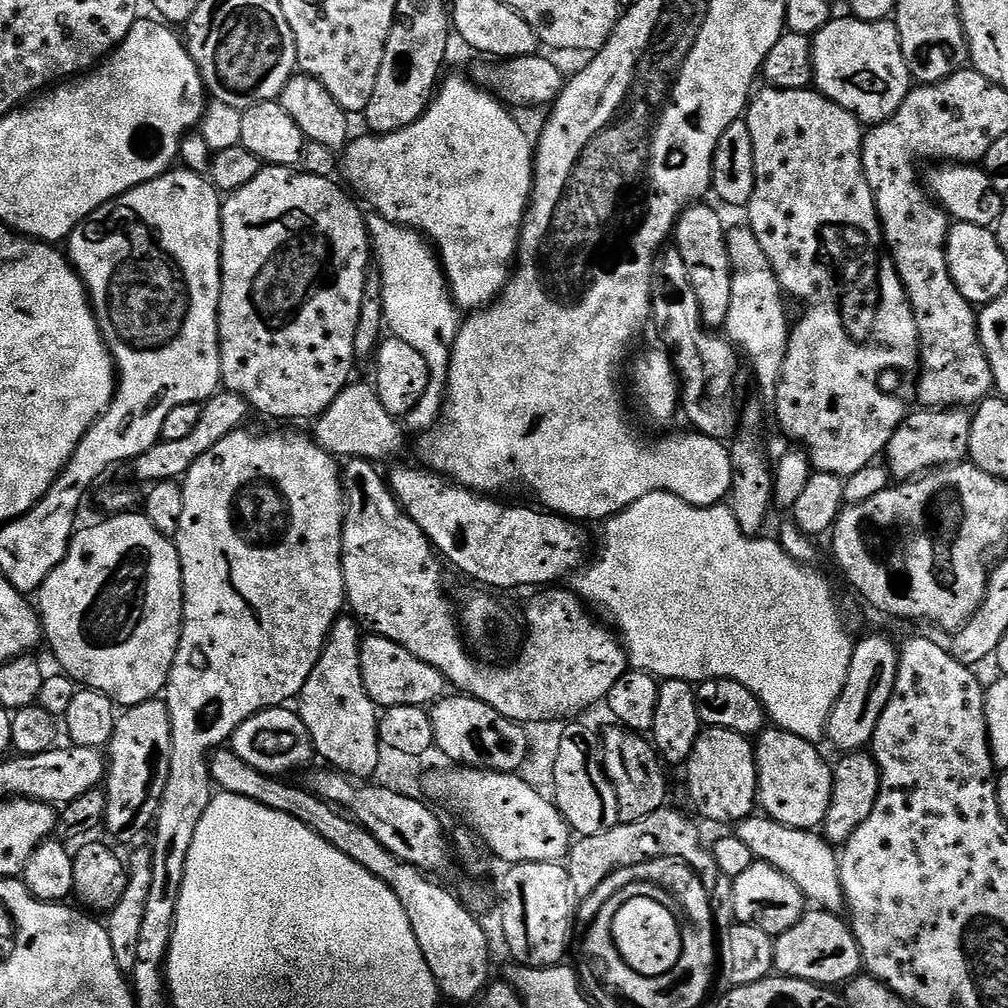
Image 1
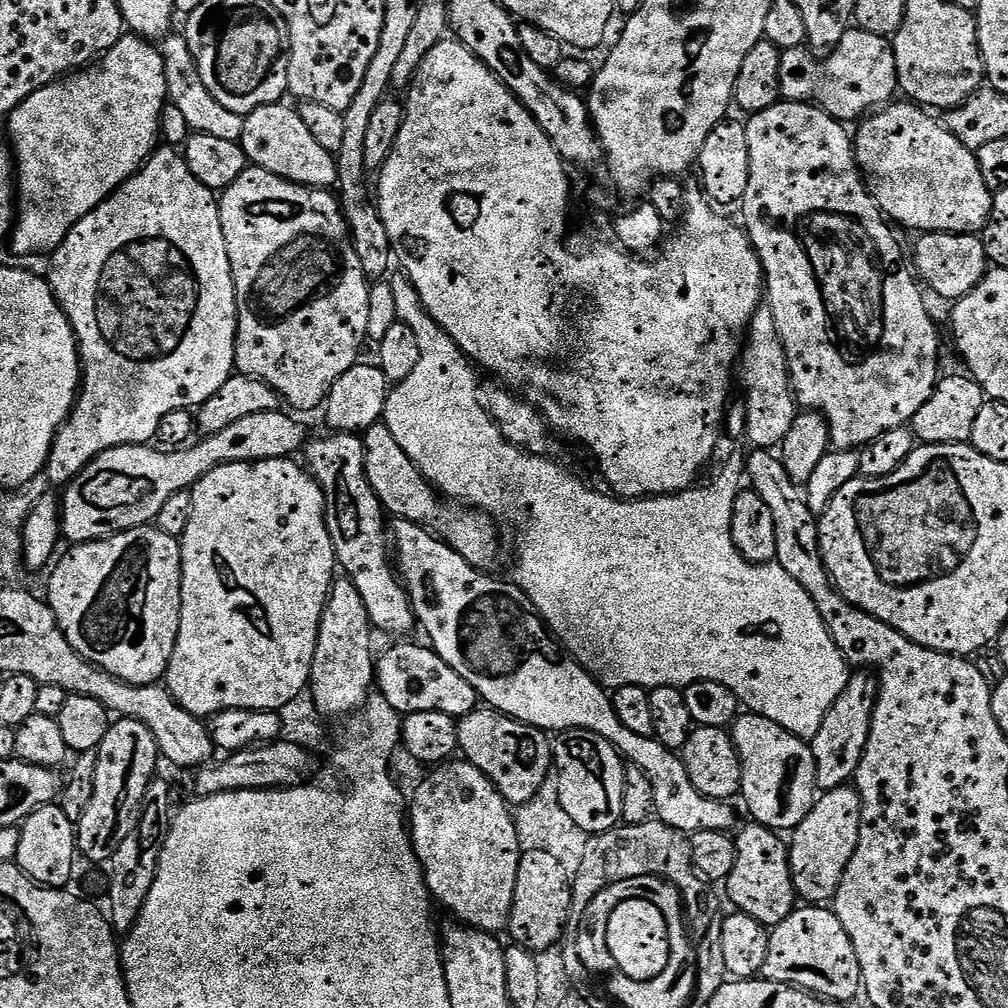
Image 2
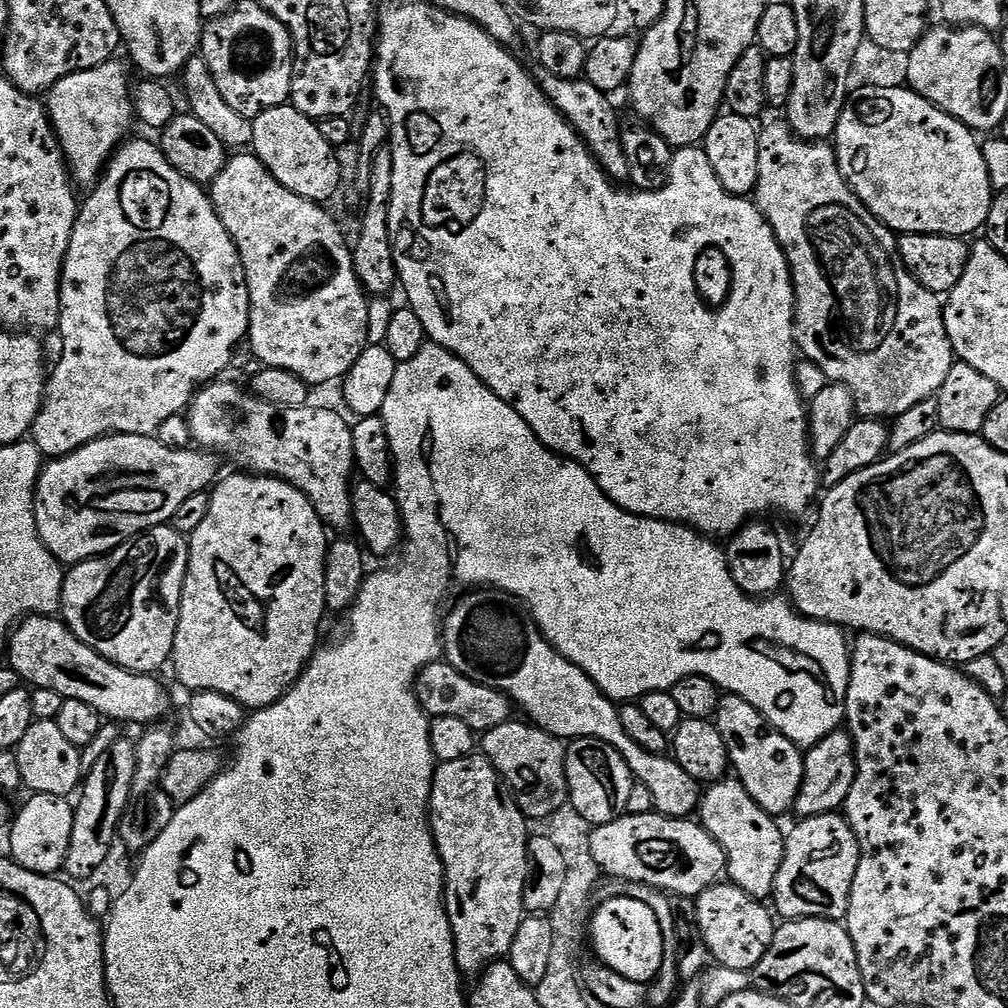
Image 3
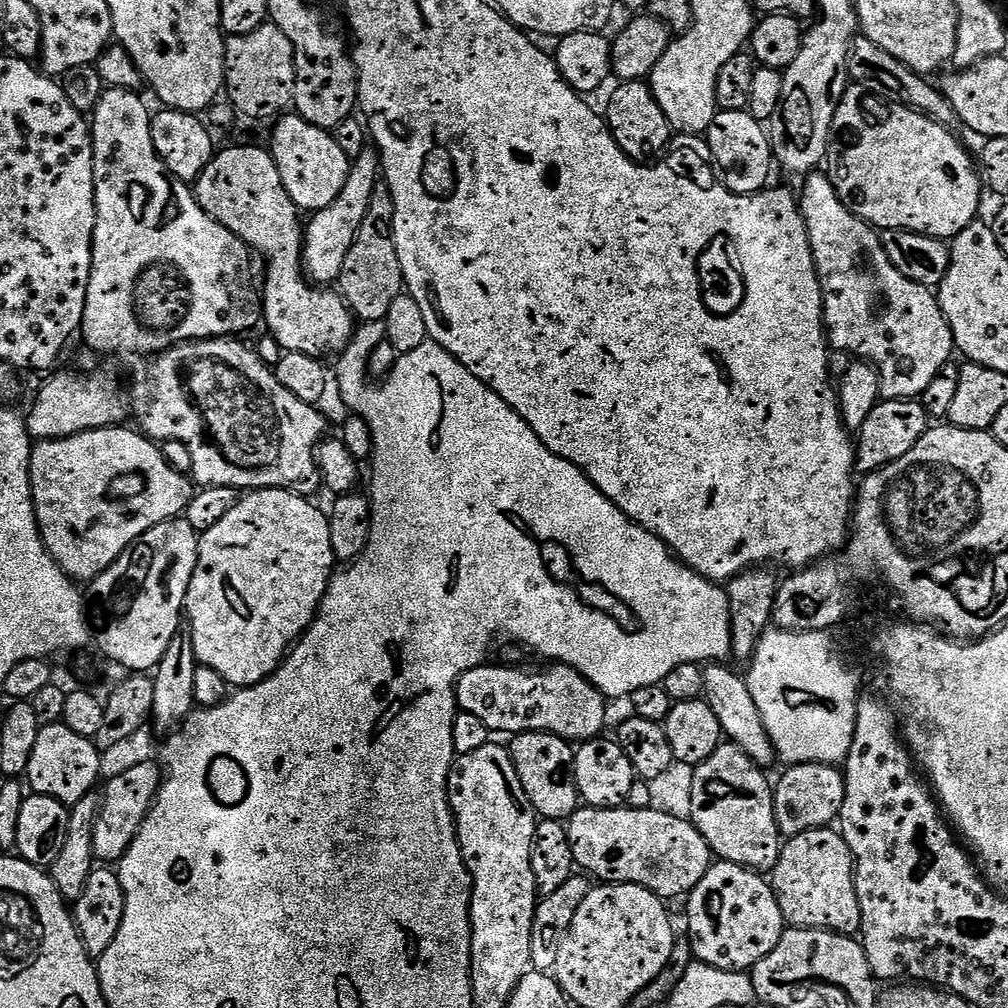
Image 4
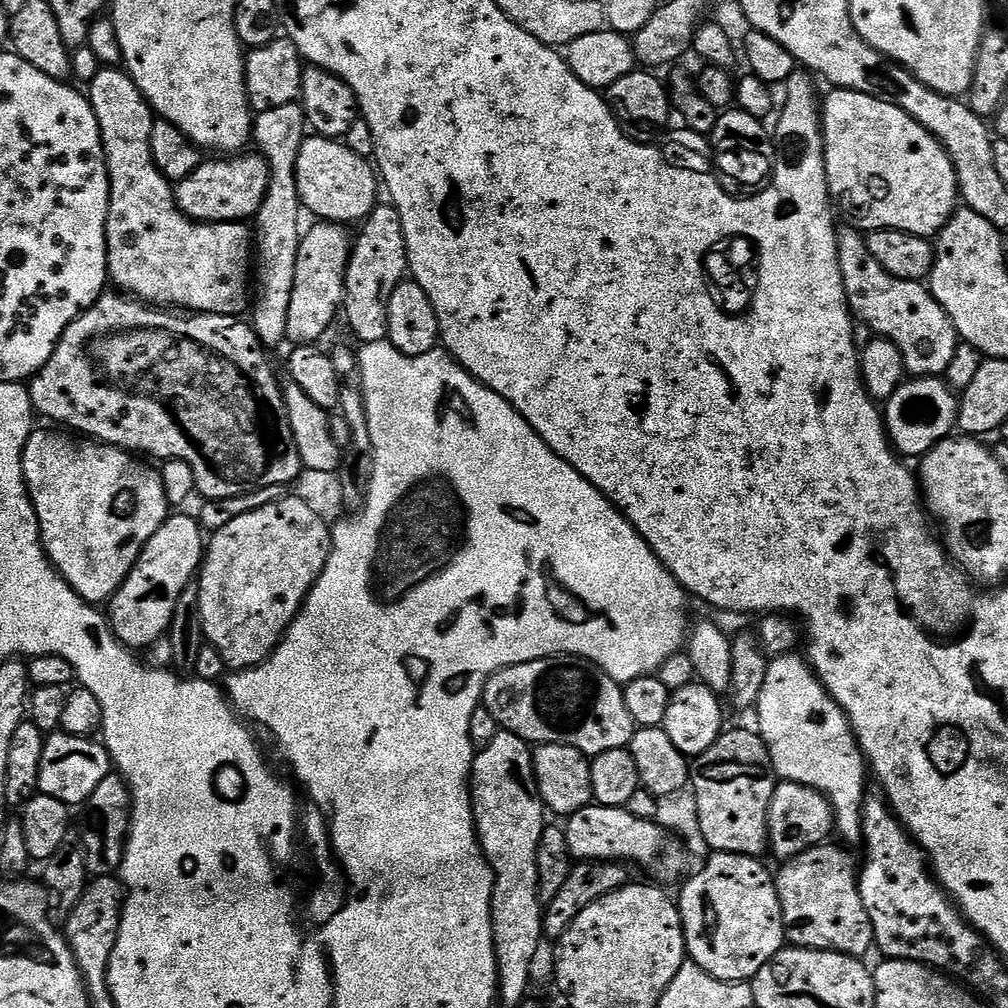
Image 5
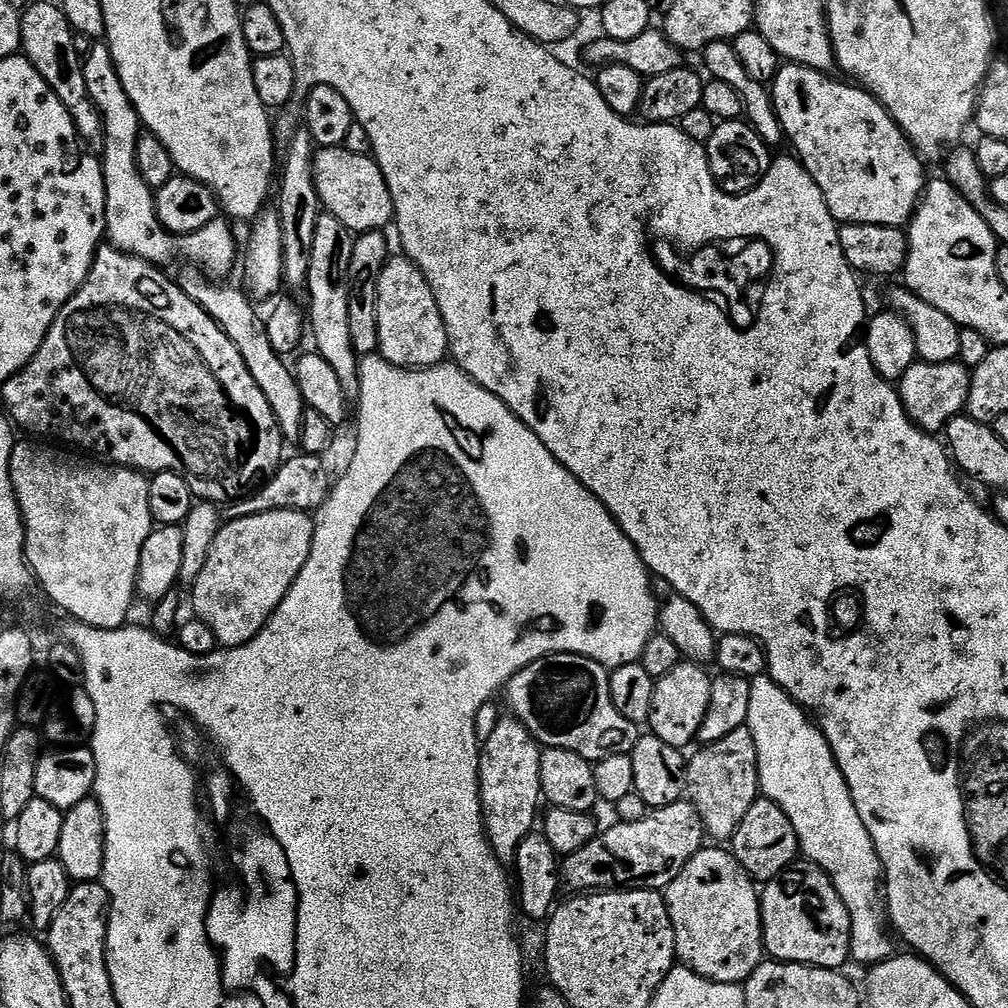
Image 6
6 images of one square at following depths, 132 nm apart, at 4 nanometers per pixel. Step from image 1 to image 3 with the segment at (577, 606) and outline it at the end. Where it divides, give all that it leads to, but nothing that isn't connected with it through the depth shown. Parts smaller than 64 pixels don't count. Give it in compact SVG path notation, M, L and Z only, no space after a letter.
M217 378L203 385L192 397L186 415L193 441L201 449L211 450L221 457L229 456L240 467L237 469L247 470L257 476L274 476L278 480L288 481L290 486L297 488L311 502L329 529L337 528L337 533L347 533L347 528L353 527L352 479L356 466L352 424L344 421L332 408L280 408L260 399L247 387L239 388L224 379L228 378Z

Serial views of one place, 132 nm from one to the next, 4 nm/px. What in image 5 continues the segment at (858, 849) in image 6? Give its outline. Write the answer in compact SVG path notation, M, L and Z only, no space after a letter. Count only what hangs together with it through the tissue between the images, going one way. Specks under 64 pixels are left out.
M785 654L769 663L754 709L760 723L758 734L768 748L771 771L781 781L801 784L820 793L834 813L835 831L848 840L859 841L866 766L855 746L847 717L816 679L816 673L801 657L800 660L796 654Z

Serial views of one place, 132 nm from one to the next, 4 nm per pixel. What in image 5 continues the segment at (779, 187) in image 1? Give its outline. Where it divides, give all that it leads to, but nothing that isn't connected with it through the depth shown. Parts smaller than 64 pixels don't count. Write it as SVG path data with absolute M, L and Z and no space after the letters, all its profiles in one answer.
M856 230L840 232L836 241L836 254L840 259L840 274L844 280L844 294L848 299L848 311L857 321L869 324L877 337L889 340L898 348L904 363L905 373L916 378L940 378L944 376L946 366L950 366L950 358L954 358L954 350L958 337L946 310L933 298L931 291L919 280L899 280L889 274L885 268L868 252L865 239Z

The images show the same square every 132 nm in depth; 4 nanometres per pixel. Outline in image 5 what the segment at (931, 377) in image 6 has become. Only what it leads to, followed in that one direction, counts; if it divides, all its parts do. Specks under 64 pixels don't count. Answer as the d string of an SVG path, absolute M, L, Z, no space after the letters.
M905 379L882 408L884 426L893 449L904 458L923 458L935 444L941 444L953 435L957 427L957 407L957 393L949 388L943 379Z

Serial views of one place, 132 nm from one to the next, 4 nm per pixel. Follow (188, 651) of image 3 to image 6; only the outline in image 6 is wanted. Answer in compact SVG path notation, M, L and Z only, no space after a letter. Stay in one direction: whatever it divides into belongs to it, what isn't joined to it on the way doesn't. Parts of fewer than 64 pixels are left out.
M297 508L243 516L229 520L221 527L210 550L203 557L204 569L197 574L196 589L192 592L195 615L210 626L210 630L216 635L217 645L237 648L250 642L263 630L264 623L272 617L272 608L269 606L275 606L284 600L292 583L303 573L312 553L313 527L313 517L308 512L299 512Z

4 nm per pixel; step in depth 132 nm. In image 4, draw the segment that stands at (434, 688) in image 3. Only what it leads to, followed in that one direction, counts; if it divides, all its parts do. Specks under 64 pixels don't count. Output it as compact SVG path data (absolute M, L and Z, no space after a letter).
M553 663L552 668L544 668L541 672L523 672L520 668L488 668L481 666L474 670L466 670L456 680L456 702L461 712L474 714L482 722L486 722L489 733L508 732L549 732L569 742L595 740L604 728L604 719L608 716L606 697L590 683L581 672L574 670L569 664Z

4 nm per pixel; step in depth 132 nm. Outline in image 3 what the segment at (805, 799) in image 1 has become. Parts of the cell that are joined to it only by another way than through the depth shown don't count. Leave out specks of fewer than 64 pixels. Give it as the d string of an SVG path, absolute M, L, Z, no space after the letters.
M721 695L714 723L718 734L722 734L722 742L726 742L731 771L750 798L773 818L780 818L783 812L791 813L804 777L804 752L790 738L769 727L750 702L737 696Z

